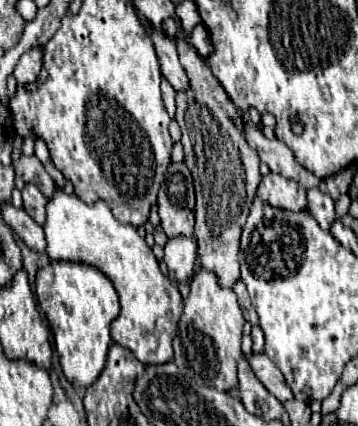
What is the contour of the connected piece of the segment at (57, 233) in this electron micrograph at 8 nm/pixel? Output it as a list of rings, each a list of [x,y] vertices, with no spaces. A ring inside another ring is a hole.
[[[57,190],[47,202],[47,222],[43,228],[47,238],[47,256],[51,260],[91,264],[113,282],[121,300],[121,314],[111,324],[113,342],[131,350],[145,366],[171,362],[171,342],[183,314],[183,298],[177,286],[163,276],[145,238],[141,238],[133,226],[119,224],[103,200],[87,206],[75,194],[69,196],[63,190]]]

